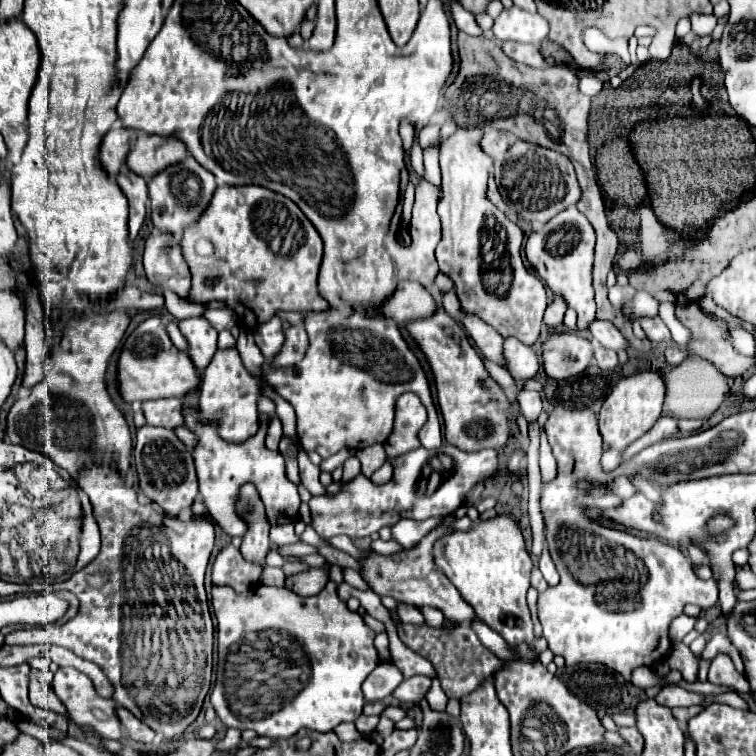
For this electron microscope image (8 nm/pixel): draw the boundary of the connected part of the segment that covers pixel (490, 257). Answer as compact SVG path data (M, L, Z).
M457 128L453 136L443 140L439 148L441 162L441 200L439 216L443 222L443 238L437 246L439 270L449 276L455 284L455 294L461 304L463 314L473 314L485 324L493 326L503 338L517 338L523 344L533 344L539 336L543 312L547 308L547 290L545 284L531 274L521 260L521 242L523 232L513 224L489 198L487 198L487 178L493 168L493 160L481 152L479 138L483 136L481 128Z

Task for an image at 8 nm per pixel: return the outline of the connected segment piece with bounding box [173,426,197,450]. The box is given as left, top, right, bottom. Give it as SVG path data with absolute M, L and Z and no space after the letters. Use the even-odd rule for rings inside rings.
M179 426L179 428L175 428L173 432L175 432L175 436L177 436L189 450L195 448L195 444L197 444L197 436L195 436L193 432L189 432L185 426Z

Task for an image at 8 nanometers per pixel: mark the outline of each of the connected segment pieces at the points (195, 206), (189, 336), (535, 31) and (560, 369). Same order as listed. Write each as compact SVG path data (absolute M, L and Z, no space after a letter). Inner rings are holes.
M185 158L179 164L173 164L169 168L165 168L163 172L159 172L157 176L153 176L147 182L149 188L149 196L151 196L151 222L159 232L167 232L173 236L183 234L185 228L189 228L191 224L195 224L201 214L207 210L213 192L217 188L215 176L211 176L211 172L207 172L205 168L199 168L199 164L195 164L195 158Z
M187 318L179 322L181 334L189 344L189 358L193 360L195 368L199 370L201 378L205 374L207 364L211 364L217 352L217 330L205 318Z
M517 6L503 8L503 12L495 18L493 34L497 40L513 40L525 44L541 44L549 34L549 24L539 14L523 12Z
M549 332L539 354L545 374L553 380L565 380L589 366L593 344L569 332Z

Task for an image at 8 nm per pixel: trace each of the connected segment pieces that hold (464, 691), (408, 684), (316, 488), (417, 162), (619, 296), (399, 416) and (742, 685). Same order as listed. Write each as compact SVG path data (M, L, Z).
M399 624L397 632L399 632L401 642L407 648L415 650L417 654L421 654L423 658L427 658L433 664L433 668L437 672L437 678L441 682L441 688L447 694L447 698L467 696L483 680L491 680L493 672L503 666L503 662L479 642L475 632L471 632L471 628L467 628L467 624L461 624L451 634L447 634L447 632L439 630L439 628L429 628L427 624L423 624L423 626Z
M411 676L411 678L403 680L395 688L393 696L397 700L401 700L401 702L413 702L415 704L415 702L419 702L427 694L429 686L431 686L431 678L427 678L427 676Z
M301 450L299 452L299 472L301 472L301 484L315 496L315 494L325 494L325 486L319 482L319 468L311 464L309 456Z
M415 132L415 142L412 148L411 162L416 172L421 177L423 177L423 174L424 174L423 151L419 146L418 138L419 138L419 132Z
M616 284L608 289L608 298L615 308L621 309L635 293L635 289L630 285L620 286L619 284Z
M403 394L399 396L399 402L395 406L395 434L391 434L391 440L385 444L385 452L389 458L401 456L409 450L419 448L417 430L425 424L425 406L415 394Z
M719 654L711 662L709 682L717 684L717 686L729 686L737 694L747 694L747 680L743 680L743 674L737 672L731 658L725 656L725 654Z

